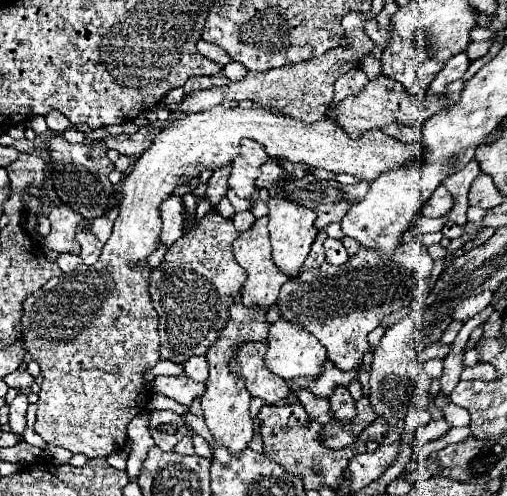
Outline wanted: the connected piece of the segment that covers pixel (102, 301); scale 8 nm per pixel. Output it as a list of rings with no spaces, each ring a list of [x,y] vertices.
[[[218,105],[212,107],[210,111],[184,115],[174,123],[170,123],[166,129],[162,129],[156,135],[154,143],[146,149],[146,153],[142,153],[134,161],[132,171],[122,181],[124,197],[120,199],[120,215],[114,223],[112,237],[104,245],[100,259],[92,267],[80,267],[76,271],[62,273],[60,277],[50,279],[42,289],[32,293],[24,301],[22,341],[26,351],[40,365],[44,377],[38,393],[40,399],[38,399],[38,415],[36,415],[34,431],[46,443],[70,449],[72,453],[84,453],[86,457],[108,457],[110,453],[124,449],[128,423],[136,415],[146,411],[146,405],[150,401],[150,389],[142,373],[160,359],[158,315],[148,295],[150,267],[146,263],[146,257],[156,249],[158,235],[162,229],[158,207],[172,193],[176,185],[188,183],[192,177],[200,175],[206,169],[214,171],[222,165],[232,163],[242,139],[254,139],[262,143],[270,157],[286,159],[294,163],[296,161],[306,163],[312,169],[348,173],[366,181],[374,181],[376,177],[392,169],[402,169],[406,165],[420,165],[420,157],[424,155],[420,143],[406,145],[384,135],[382,131],[368,131],[362,137],[354,139],[328,119],[320,119],[308,125],[292,117],[278,115],[266,107],[226,109]]]

